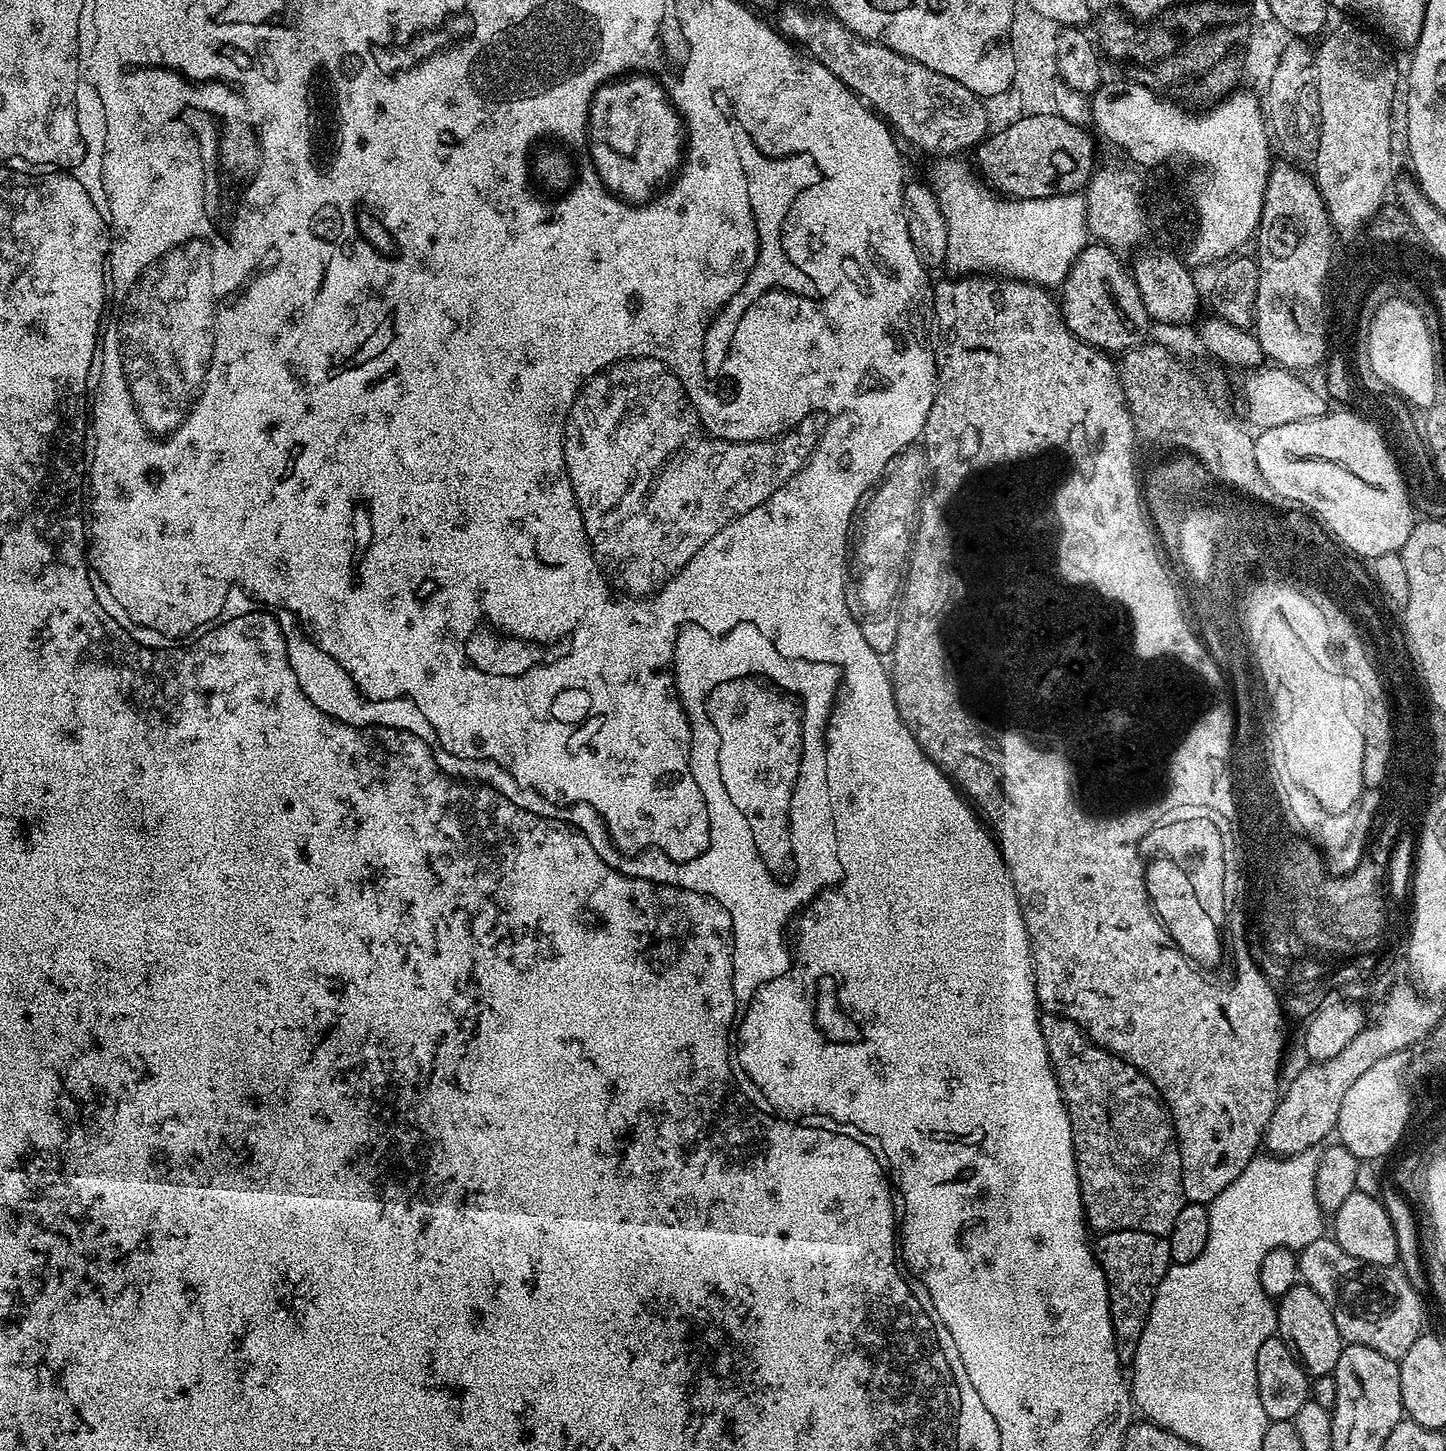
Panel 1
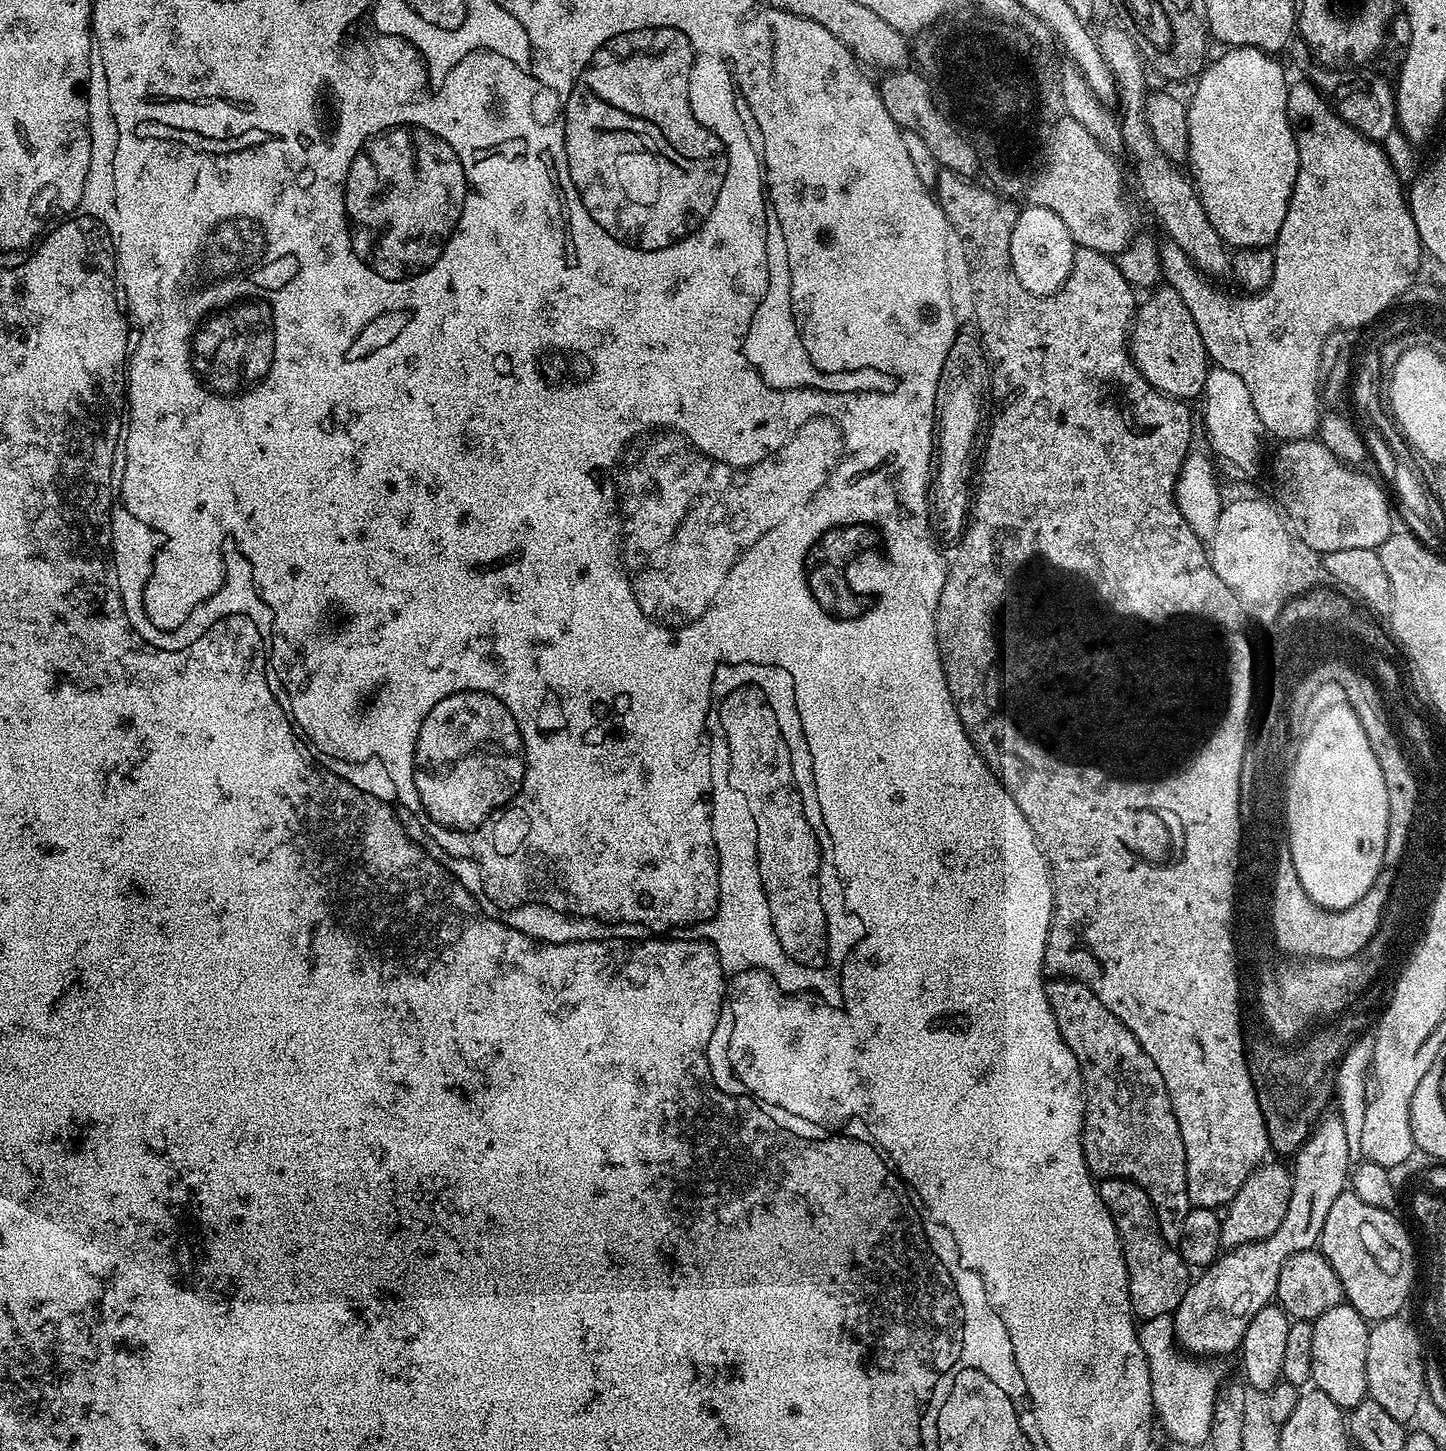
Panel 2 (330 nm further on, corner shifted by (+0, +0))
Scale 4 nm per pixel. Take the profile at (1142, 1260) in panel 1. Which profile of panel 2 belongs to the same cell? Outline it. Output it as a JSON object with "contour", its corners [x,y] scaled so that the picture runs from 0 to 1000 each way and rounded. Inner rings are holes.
{"contour":[[[761,813],[759,818],[762,828],[769,837],[772,850],[775,852],[780,876],[780,891],[784,908],[792,910],[802,907],[811,907],[822,888],[823,875],[815,862],[808,857],[806,853],[804,853],[802,841],[797,826],[781,813]]]}

